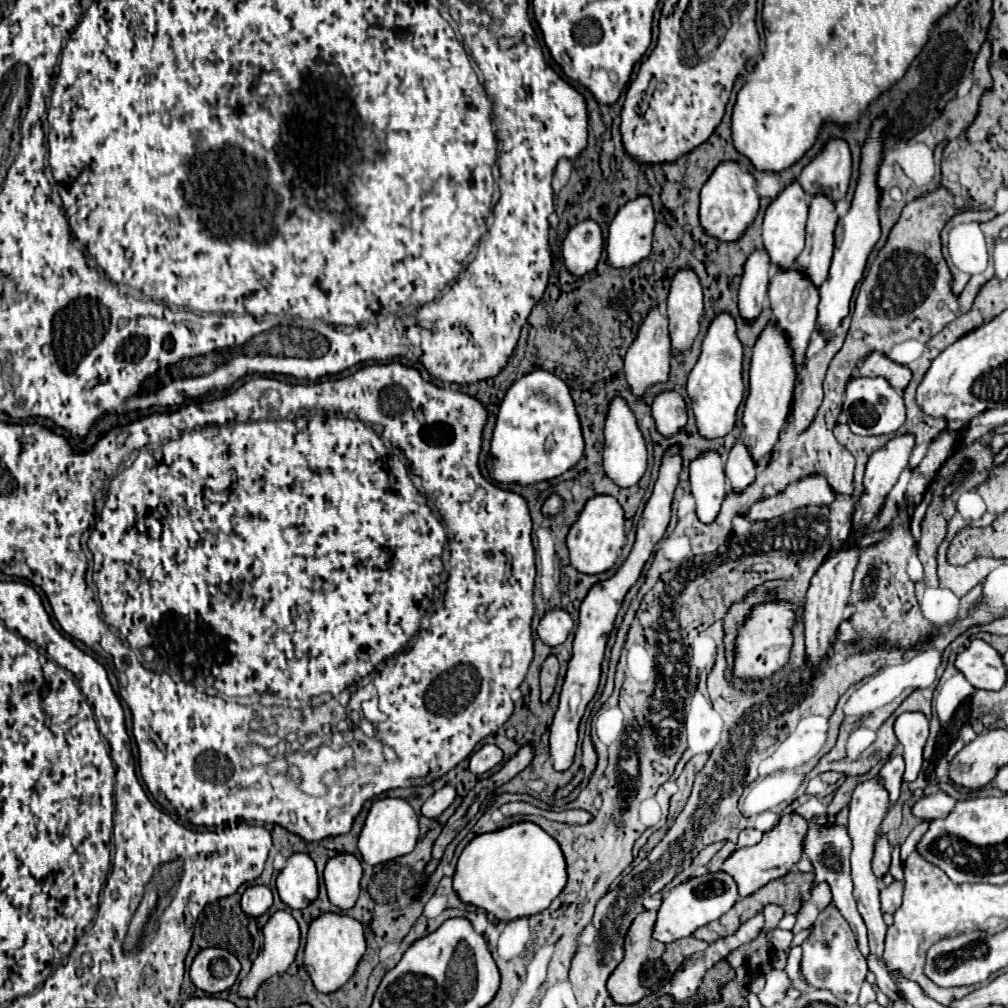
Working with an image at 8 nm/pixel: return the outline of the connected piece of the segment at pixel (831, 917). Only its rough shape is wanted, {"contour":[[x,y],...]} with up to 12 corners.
{"contour":[[832,907],[802,943],[802,973],[848,1005],[868,973]]}

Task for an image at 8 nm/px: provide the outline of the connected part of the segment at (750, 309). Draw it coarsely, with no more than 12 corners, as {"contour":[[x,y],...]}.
{"contour":[[756,249],[744,265],[738,293],[748,323],[764,309],[768,255]]}

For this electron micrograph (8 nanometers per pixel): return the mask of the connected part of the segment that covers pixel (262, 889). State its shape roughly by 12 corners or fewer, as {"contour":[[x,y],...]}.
{"contour":[[266,885],[248,887],[242,911],[260,917],[272,907],[272,891]]}

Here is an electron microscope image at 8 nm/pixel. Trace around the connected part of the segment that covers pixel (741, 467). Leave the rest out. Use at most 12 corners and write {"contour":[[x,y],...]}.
{"contour":[[742,443],[728,453],[726,479],[742,493],[756,479],[756,465]]}

